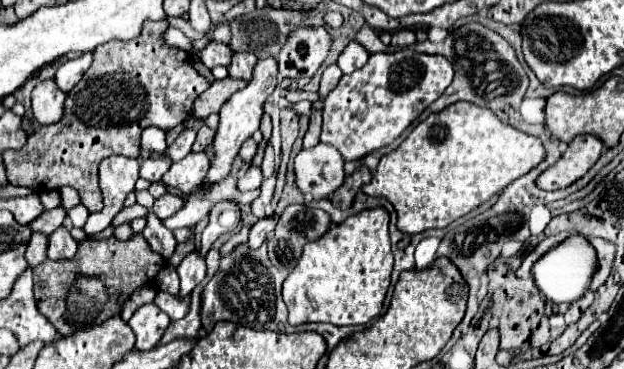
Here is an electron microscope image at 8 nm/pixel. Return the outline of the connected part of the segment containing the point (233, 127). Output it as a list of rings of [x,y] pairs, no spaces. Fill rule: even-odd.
[[[263,59],[257,63],[257,69],[255,69],[255,75],[253,79],[249,81],[249,85],[237,93],[233,93],[233,97],[229,97],[229,101],[221,107],[219,111],[219,127],[217,127],[217,133],[215,133],[215,139],[213,139],[213,147],[215,147],[215,157],[211,159],[211,167],[201,183],[199,189],[209,189],[211,185],[215,185],[217,181],[225,179],[231,171],[231,165],[243,145],[243,141],[247,141],[257,129],[259,129],[259,121],[263,117],[263,103],[267,101],[267,97],[273,93],[275,85],[277,85],[277,61],[275,59]]]

